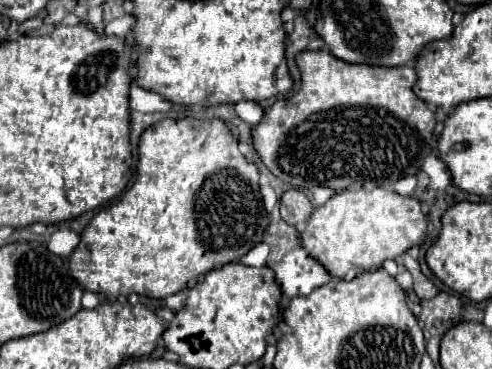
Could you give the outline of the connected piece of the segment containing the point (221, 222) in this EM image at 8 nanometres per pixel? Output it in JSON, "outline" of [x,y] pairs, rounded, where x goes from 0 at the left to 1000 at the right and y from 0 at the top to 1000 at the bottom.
{"outline":[[[327,322],[319,333],[311,333],[307,344],[299,344],[287,371],[283,371],[283,442],[278,442],[278,480],[270,491],[270,501],[258,512],[258,523],[250,523],[234,550],[226,550],[222,561],[205,566],[181,604],[177,615],[165,626],[165,659],[148,675],[148,686],[140,691],[140,740],[148,740],[148,756],[173,783],[173,789],[193,789],[205,794],[213,805],[246,805],[246,799],[295,799],[307,810],[331,810],[335,799],[352,799],[372,789],[384,767],[400,762],[404,745],[417,745],[429,729],[441,729],[457,713],[470,707],[486,707],[506,675],[514,675],[522,659],[535,653],[535,615],[547,604],[543,572],[535,561],[530,545],[530,523],[526,523],[526,463],[514,442],[502,442],[498,425],[486,415],[482,404],[482,377],[461,355],[461,333],[449,322]]]}

